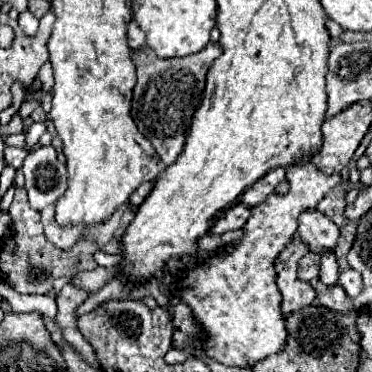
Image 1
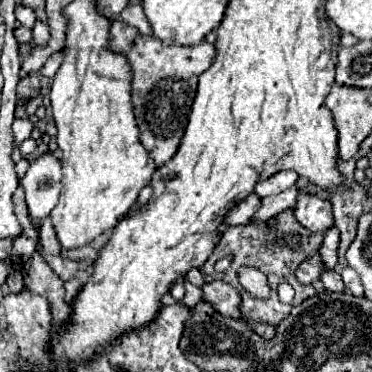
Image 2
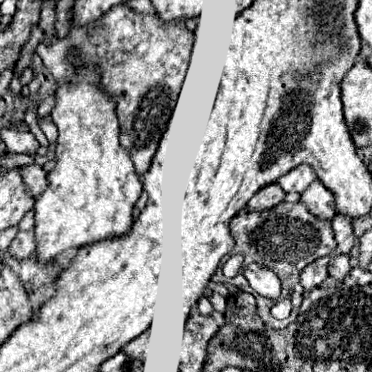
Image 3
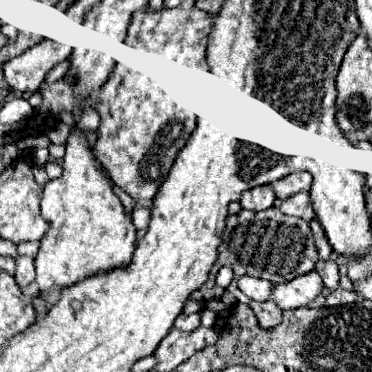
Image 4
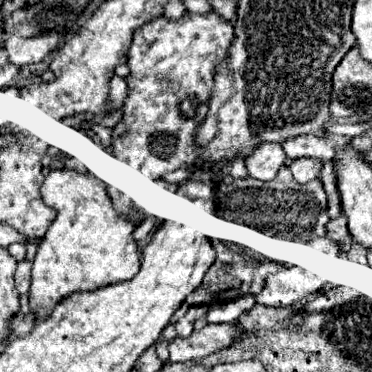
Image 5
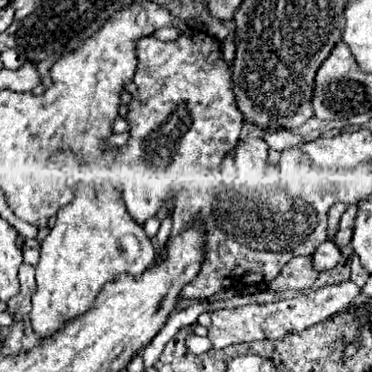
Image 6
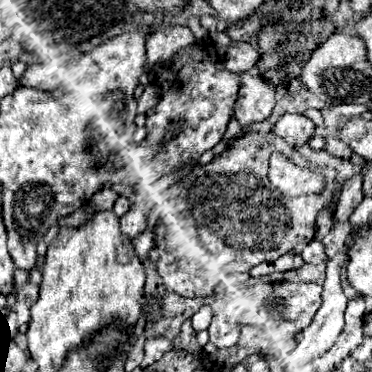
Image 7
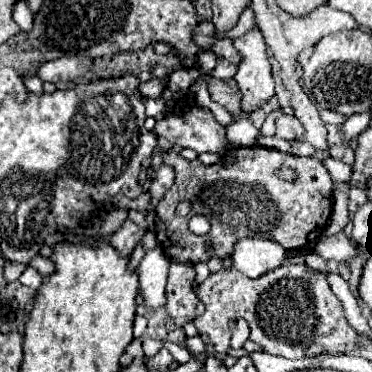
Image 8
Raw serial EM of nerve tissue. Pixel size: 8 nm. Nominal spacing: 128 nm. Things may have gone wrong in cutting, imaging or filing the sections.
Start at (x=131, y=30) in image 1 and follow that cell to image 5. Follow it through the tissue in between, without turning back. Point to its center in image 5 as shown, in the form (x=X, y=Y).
(x=195, y=5)

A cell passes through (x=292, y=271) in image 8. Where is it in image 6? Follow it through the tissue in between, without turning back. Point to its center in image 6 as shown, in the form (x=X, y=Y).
(x=272, y=321)

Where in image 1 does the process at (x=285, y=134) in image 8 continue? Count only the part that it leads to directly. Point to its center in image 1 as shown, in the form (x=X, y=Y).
(x=319, y=233)

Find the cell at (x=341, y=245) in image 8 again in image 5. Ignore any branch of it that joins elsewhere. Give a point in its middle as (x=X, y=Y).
(x=283, y=289)

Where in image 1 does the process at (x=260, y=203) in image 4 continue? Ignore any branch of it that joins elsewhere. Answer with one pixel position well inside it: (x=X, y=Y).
(x=235, y=219)

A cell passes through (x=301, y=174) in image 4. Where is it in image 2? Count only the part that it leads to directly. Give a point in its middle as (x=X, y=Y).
(x=287, y=179)

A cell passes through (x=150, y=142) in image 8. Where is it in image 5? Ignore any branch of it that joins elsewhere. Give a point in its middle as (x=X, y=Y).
(x=83, y=71)

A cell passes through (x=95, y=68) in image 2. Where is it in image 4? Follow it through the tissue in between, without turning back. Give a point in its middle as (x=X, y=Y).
(x=91, y=234)

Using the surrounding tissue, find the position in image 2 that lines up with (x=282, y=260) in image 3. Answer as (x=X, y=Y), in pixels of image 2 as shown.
(x=275, y=258)

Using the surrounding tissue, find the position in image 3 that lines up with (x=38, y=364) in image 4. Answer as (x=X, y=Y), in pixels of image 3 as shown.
(x=24, y=366)

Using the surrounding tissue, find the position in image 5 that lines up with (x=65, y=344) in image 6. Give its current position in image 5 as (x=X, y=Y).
(x=56, y=349)

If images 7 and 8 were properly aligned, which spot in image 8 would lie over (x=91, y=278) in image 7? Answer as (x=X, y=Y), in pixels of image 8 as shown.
(x=86, y=270)

